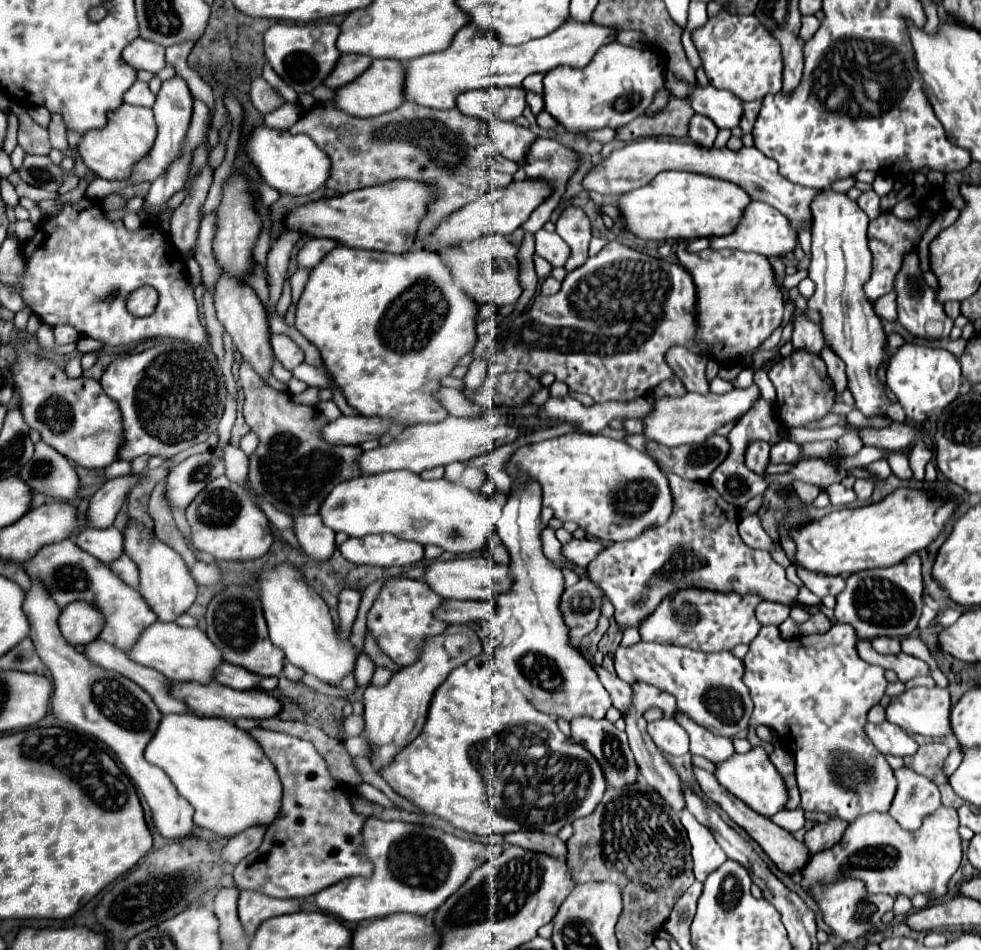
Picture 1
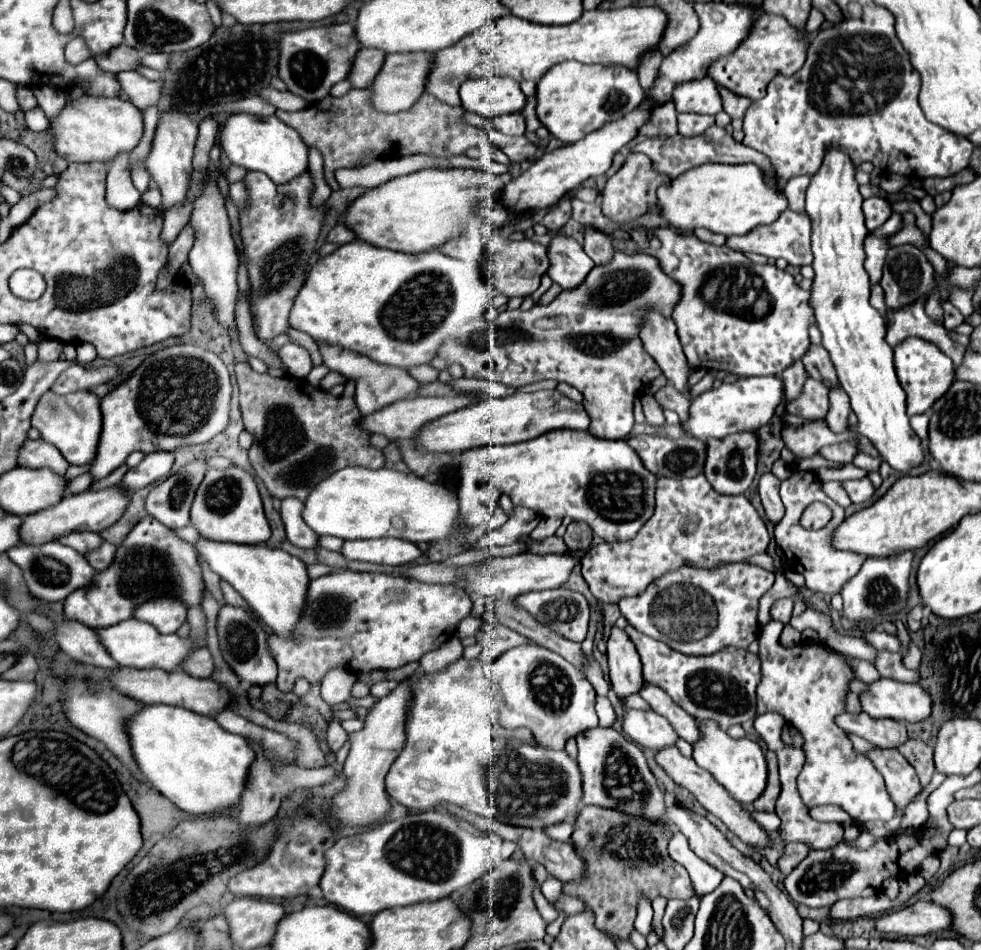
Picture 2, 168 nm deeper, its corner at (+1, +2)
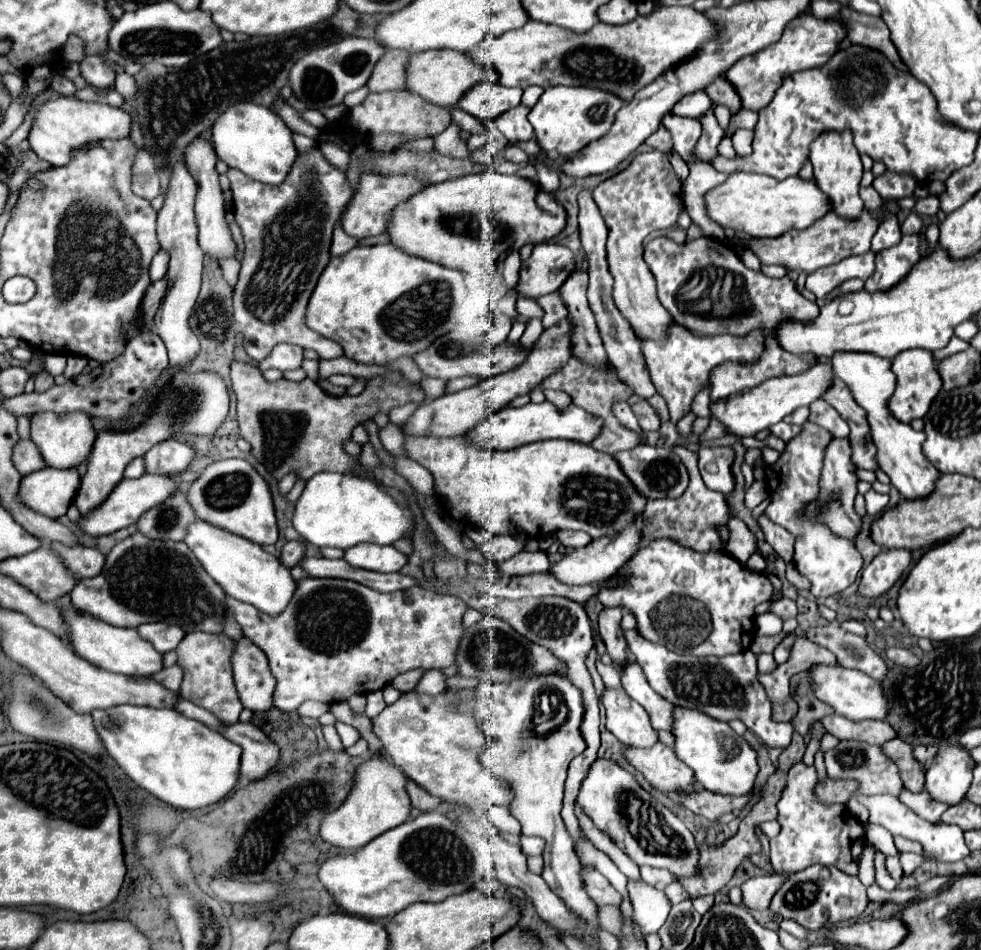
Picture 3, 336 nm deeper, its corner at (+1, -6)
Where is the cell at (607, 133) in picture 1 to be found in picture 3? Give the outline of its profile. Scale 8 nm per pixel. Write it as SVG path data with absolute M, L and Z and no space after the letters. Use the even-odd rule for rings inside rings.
M658 128L648 140L646 140L648 146L656 148L656 150L662 150L662 152L670 152L672 150L672 134L666 130L666 128Z

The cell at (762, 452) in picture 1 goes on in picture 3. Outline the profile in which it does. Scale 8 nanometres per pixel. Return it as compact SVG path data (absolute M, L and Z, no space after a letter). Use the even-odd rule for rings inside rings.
M764 512L758 516L758 524L764 532L766 542L776 550L776 554L788 564L792 560L792 550L794 550L794 536L788 534L784 528L780 528L778 524L772 524L772 520L768 520L764 516Z

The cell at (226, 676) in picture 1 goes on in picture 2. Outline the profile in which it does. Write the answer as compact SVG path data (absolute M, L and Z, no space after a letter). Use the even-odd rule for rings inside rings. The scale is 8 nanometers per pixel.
M206 646L202 648L196 648L192 650L186 660L180 664L180 668L184 672L188 672L190 676L196 676L196 678L210 678L212 676L212 670L214 670L214 662L212 662L212 656L208 652Z

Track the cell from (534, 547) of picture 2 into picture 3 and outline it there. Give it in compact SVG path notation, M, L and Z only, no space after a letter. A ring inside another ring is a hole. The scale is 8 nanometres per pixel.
M520 552L514 558L496 564L496 570L502 574L532 574L532 572L546 572L548 552Z

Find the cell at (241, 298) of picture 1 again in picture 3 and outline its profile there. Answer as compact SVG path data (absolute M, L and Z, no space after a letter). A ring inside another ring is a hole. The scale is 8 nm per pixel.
M198 138L194 140L186 154L184 154L184 160L188 164L188 170L190 174L194 176L196 184L198 184L198 194L196 194L196 222L198 222L198 244L204 252L206 258L214 260L214 262L222 262L226 258L234 258L236 256L236 242L232 238L232 232L230 228L222 228L222 220L226 222L226 210L224 210L224 196L222 196L222 190L220 190L220 184L218 184L218 172L214 168L216 164L216 154L214 154L214 148L210 142Z

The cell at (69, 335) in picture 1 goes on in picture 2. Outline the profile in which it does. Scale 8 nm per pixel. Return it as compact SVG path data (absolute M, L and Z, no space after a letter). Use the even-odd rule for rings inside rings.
M42 340L38 346L38 362L54 362L60 358L62 342L58 340Z

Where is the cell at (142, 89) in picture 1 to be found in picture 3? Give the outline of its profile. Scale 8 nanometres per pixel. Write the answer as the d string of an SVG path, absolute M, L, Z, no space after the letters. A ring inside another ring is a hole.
M138 150L136 154L132 164L132 190L146 200L152 200L162 192L156 162L148 150Z

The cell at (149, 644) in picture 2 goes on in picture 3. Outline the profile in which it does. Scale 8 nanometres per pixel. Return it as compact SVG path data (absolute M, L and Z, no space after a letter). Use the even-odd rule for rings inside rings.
M64 612L66 622L70 624L70 644L78 656L88 660L90 664L104 668L108 672L118 672L126 676L152 676L164 668L162 654L144 640L136 628L116 628L104 624L92 616L78 612Z

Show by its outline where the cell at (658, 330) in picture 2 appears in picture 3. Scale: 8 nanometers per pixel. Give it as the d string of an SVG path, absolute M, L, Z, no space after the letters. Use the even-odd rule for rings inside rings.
M658 150L638 154L626 170L604 180L592 196L608 226L606 250L614 276L614 302L640 340L664 340L664 330L668 330L672 318L656 296L654 276L642 258L642 242L650 232L674 226L680 214L682 184L668 156Z

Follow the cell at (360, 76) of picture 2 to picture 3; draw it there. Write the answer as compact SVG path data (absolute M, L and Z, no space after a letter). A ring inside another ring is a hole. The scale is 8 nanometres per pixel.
M388 50L378 62L368 80L370 92L386 92L386 90L402 90L404 88L404 64L408 60L408 52Z

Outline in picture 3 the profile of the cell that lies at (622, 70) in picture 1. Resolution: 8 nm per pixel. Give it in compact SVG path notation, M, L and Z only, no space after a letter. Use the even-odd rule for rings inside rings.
M548 88L540 96L538 104L532 108L528 120L534 126L538 144L544 152L558 152L564 156L576 154L588 142L602 138L610 124L614 122L616 112L624 106L624 100L614 92L600 92L598 88Z

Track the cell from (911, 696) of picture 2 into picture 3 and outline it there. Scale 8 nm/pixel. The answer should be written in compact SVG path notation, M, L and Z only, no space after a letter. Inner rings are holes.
M820 664L812 668L812 680L814 680L814 694L848 720L886 720L890 712L888 696L884 696L880 682L866 676L860 670Z

